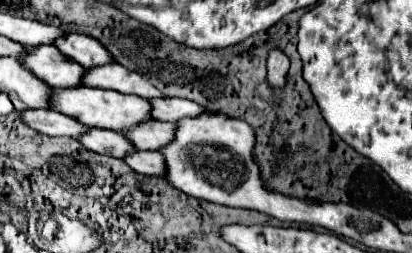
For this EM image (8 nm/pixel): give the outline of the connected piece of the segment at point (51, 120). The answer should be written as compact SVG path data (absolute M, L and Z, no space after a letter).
M24 111L24 119L28 119L28 125L44 135L66 135L66 137L80 137L88 131L88 127L68 115L62 115L58 111Z

